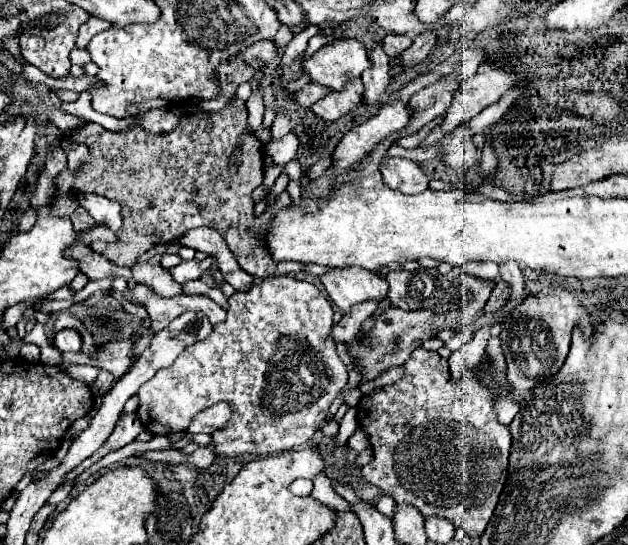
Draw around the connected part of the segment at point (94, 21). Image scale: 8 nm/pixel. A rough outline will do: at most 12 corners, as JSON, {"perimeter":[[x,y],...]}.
{"perimeter":[[89,18],[77,36],[77,48],[85,48],[89,40],[109,28],[109,22]]}

